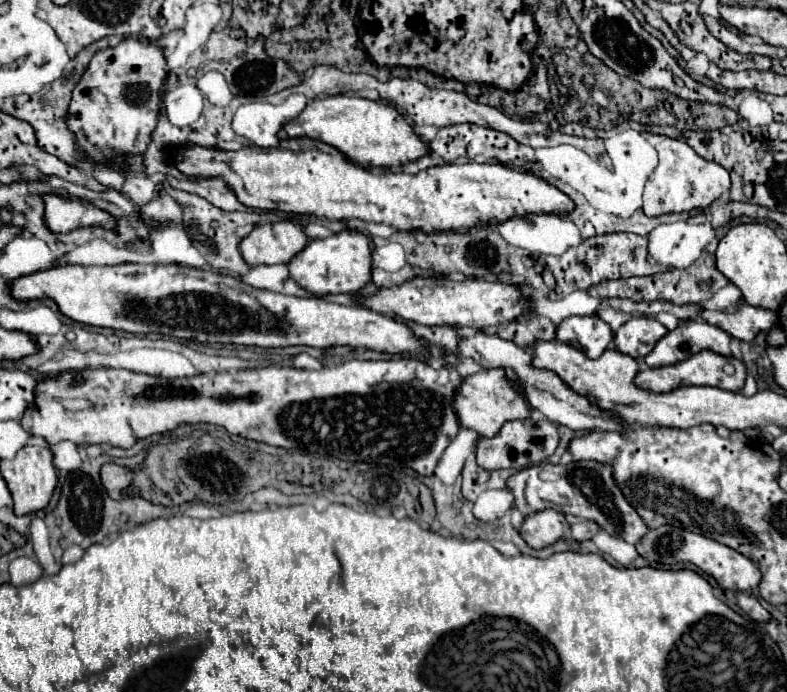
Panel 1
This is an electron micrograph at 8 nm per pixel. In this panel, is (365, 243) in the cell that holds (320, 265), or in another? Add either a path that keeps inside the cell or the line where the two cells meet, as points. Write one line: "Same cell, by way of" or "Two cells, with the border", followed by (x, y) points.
Same cell, by way of (320, 262), (330, 256), (345, 244)

